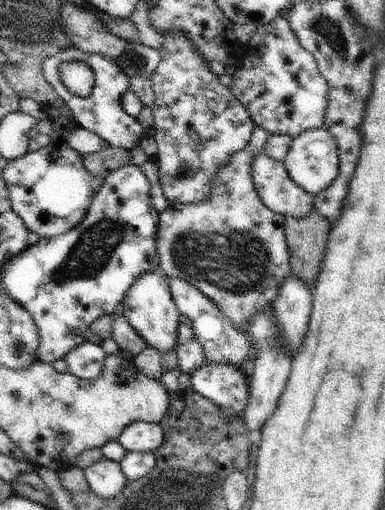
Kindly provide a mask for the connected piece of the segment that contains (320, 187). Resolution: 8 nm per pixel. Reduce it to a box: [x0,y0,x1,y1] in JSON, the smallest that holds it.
[283,125,338,196]

